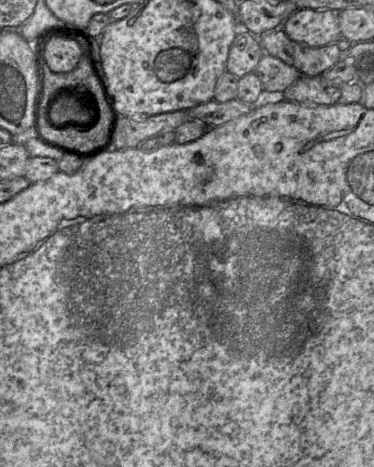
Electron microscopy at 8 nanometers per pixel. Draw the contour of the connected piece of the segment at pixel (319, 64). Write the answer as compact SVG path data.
M294 43L293 66L304 76L319 76L342 59L337 43L322 47L310 47Z

